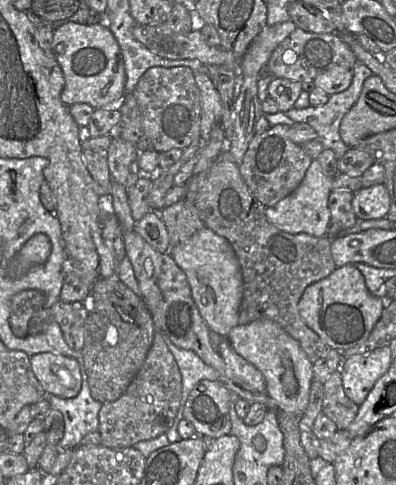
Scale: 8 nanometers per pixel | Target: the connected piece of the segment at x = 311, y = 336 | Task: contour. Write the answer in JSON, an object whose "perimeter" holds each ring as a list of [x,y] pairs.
{"perimeter":[[[228,149],[211,165],[198,190],[195,206],[205,228],[224,237],[238,257],[243,278],[239,324],[271,320],[300,344],[312,364],[325,357],[331,347],[303,322],[298,302],[309,285],[326,278],[337,268],[331,255],[332,239],[306,233],[289,234],[271,224],[265,215],[266,207],[250,192]]]}

